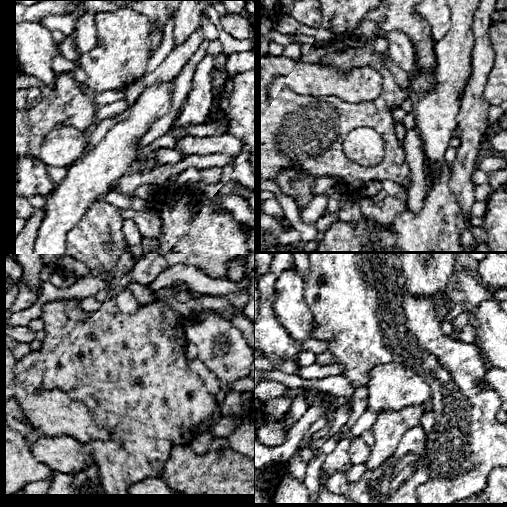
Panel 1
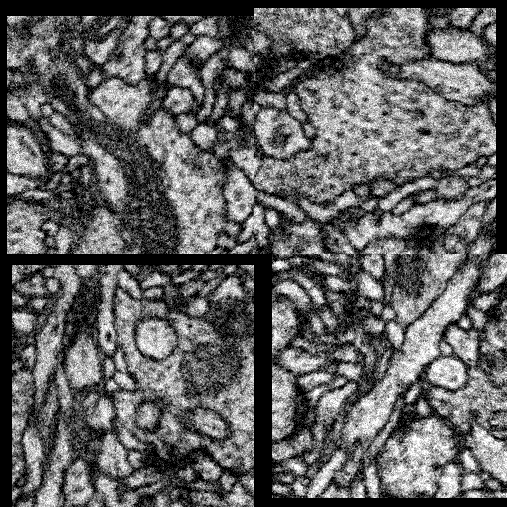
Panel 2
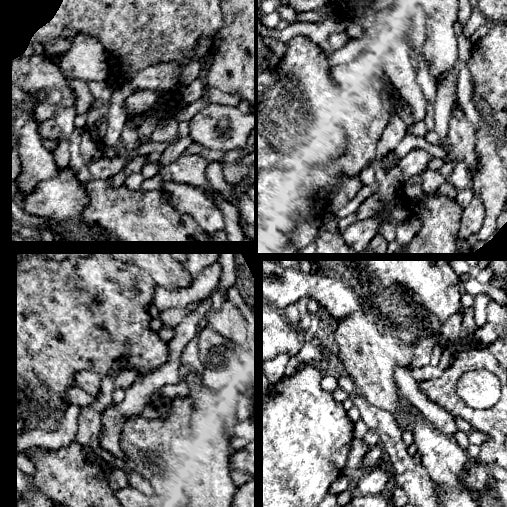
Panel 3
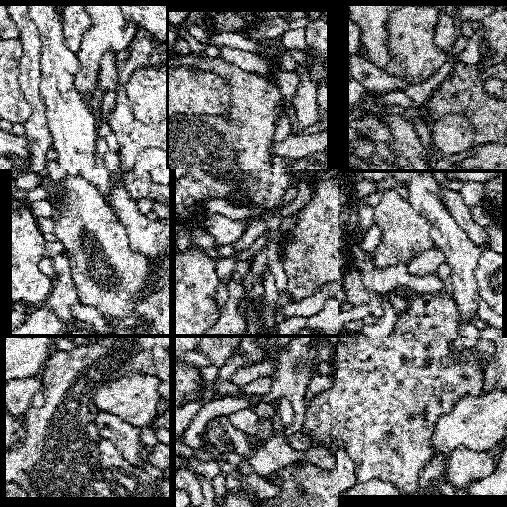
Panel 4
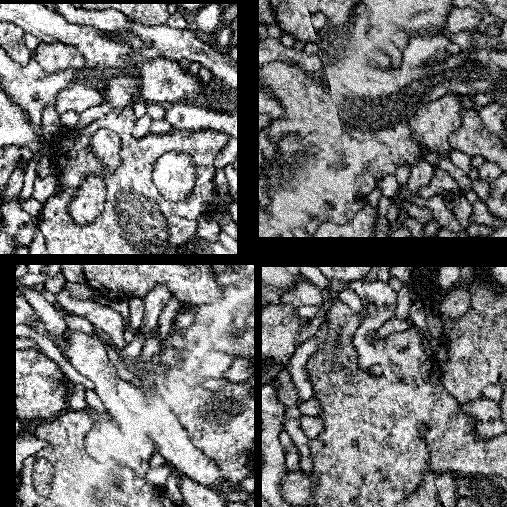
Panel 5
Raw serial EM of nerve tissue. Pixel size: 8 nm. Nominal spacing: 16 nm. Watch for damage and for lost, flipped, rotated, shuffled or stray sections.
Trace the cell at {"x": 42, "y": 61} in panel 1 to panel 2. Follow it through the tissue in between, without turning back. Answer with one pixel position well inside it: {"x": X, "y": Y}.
{"x": 495, "y": 455}

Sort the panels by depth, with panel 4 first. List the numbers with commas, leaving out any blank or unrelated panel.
4, 1, 3, 5, 2

